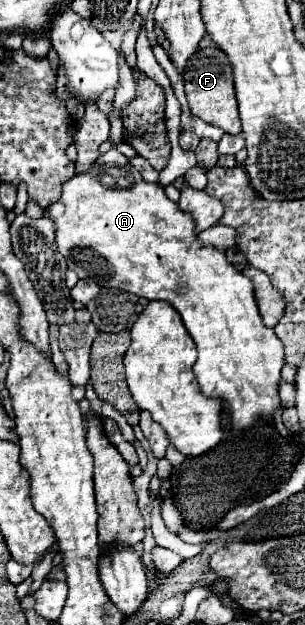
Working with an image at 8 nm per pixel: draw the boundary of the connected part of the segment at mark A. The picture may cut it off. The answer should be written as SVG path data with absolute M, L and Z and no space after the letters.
M112 148L102 154L88 172L68 180L62 188L62 198L50 204L44 214L56 222L58 252L66 256L68 268L74 270L78 278L90 278L106 288L122 288L146 300L162 300L176 308L198 348L194 374L200 388L204 394L222 398L224 404L228 404L234 432L260 428L260 420L272 420L274 410L280 408L278 382L284 366L284 346L274 334L274 328L266 328L262 322L252 280L228 262L222 250L198 242L196 222L166 196L160 184L144 182L128 158Z

